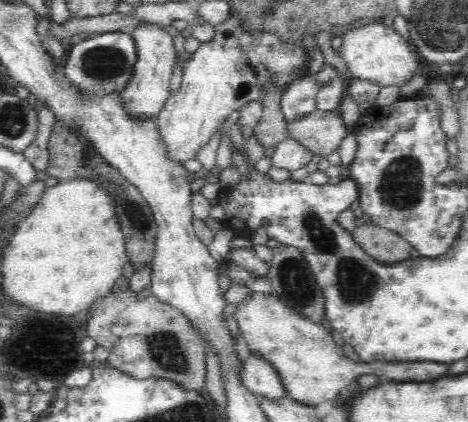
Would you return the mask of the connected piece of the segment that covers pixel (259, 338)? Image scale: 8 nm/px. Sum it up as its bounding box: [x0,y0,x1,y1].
[229,293,446,406]

